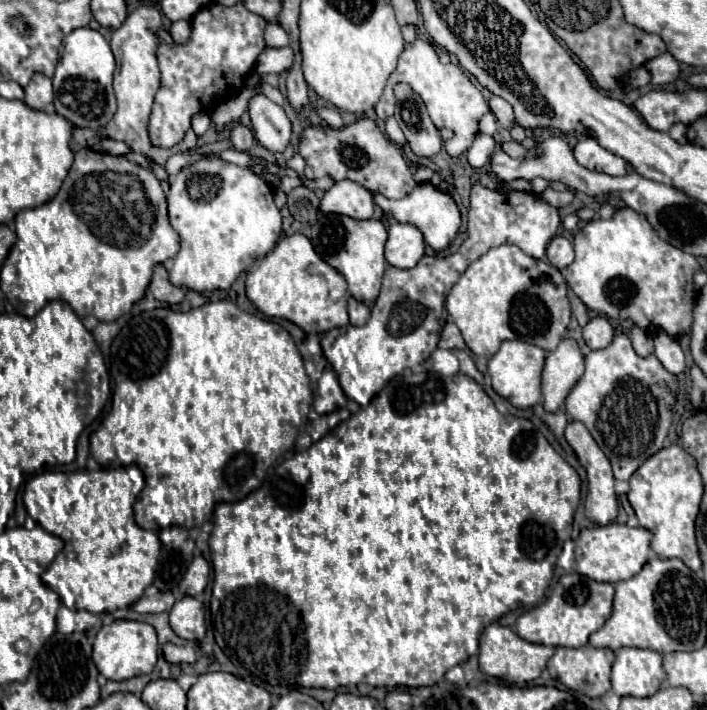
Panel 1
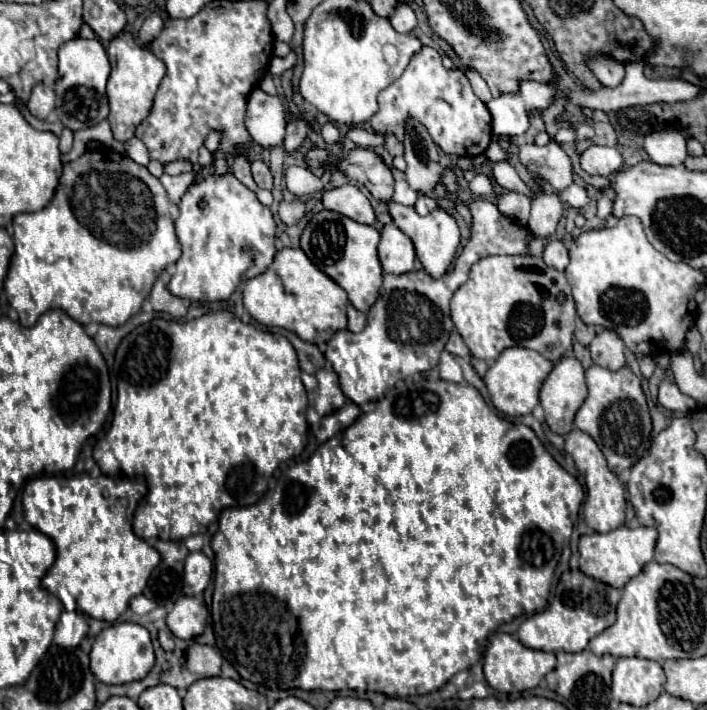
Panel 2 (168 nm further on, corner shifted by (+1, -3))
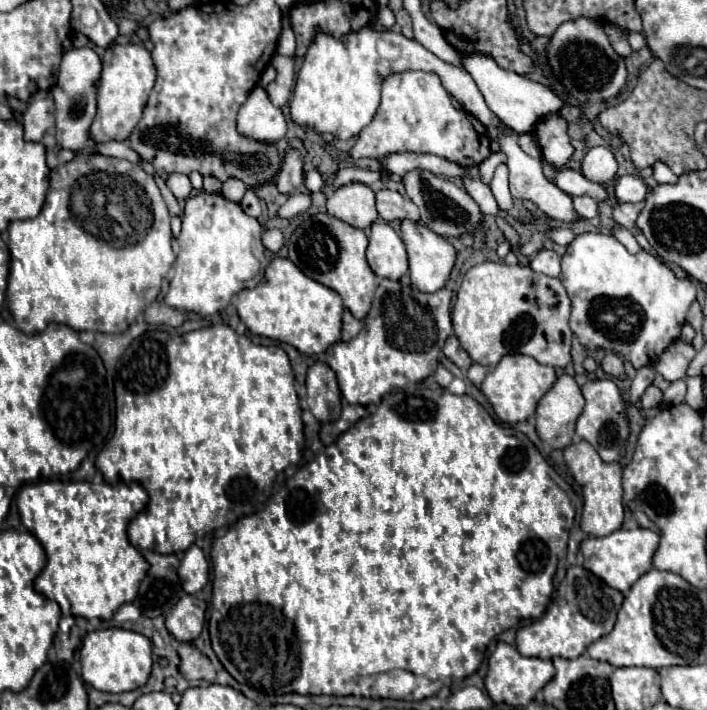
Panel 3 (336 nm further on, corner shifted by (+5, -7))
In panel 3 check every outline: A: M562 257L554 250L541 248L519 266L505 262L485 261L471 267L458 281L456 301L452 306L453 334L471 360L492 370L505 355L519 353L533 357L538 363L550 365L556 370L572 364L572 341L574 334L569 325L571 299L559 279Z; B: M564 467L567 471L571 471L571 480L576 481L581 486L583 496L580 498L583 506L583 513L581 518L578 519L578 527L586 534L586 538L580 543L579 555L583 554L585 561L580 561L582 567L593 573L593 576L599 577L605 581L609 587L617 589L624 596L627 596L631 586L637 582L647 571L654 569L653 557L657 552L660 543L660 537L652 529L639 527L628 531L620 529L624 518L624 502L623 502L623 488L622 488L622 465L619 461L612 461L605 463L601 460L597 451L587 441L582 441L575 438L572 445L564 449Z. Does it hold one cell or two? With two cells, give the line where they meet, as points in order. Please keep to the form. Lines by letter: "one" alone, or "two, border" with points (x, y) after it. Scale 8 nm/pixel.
A: two, border (524, 263), (537, 272), (558, 278)
B: two, border (619, 529), (604, 536), (588, 535), (586, 537)

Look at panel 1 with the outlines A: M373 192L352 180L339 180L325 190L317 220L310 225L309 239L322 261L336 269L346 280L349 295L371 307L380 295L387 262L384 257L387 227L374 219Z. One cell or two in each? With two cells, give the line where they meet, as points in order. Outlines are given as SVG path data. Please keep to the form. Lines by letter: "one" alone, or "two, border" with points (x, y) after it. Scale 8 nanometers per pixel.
A: two, border (320, 212), (340, 213), (356, 219), (372, 218)

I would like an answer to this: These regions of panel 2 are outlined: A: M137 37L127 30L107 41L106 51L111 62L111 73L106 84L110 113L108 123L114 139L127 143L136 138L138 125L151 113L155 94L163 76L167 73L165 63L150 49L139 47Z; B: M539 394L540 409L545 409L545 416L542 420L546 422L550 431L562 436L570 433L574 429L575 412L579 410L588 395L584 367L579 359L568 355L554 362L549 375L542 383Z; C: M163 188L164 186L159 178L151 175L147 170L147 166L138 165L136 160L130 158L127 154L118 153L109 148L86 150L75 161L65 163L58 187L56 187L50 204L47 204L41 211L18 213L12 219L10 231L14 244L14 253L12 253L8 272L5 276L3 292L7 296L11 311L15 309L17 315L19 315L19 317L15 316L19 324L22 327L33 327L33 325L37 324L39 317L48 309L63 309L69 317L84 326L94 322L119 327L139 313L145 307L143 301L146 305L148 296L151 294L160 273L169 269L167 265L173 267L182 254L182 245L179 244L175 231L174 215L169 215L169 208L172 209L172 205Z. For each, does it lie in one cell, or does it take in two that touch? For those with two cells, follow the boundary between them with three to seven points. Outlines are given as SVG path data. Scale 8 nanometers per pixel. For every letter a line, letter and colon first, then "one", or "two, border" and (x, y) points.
A: one
B: one
C: one

